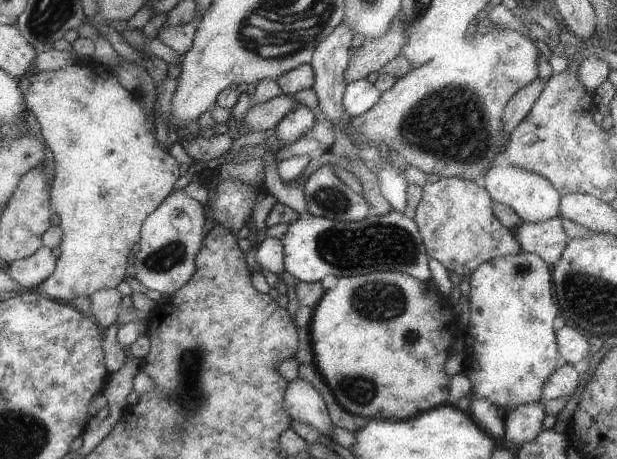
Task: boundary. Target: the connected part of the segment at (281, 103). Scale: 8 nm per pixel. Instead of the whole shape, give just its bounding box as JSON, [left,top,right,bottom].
[243,93,300,132]

